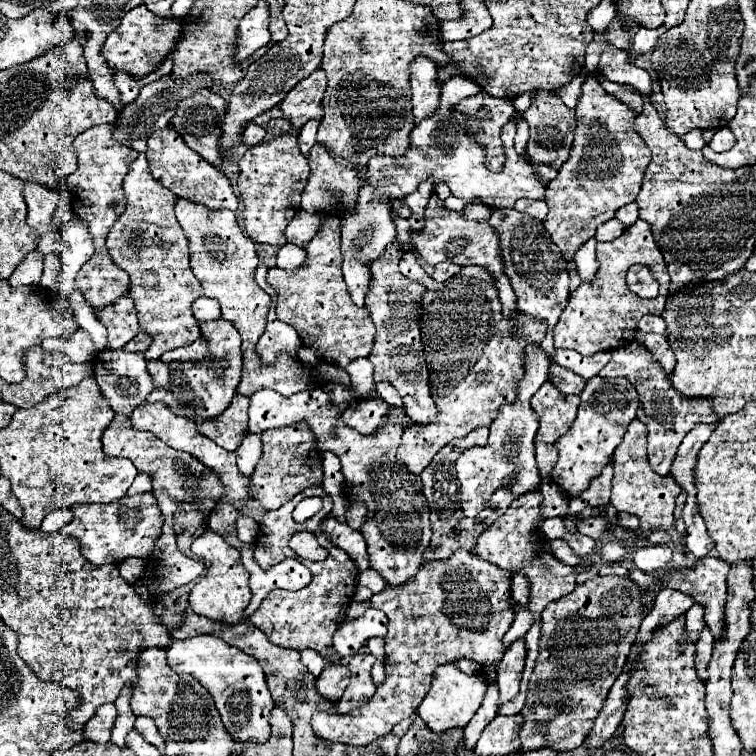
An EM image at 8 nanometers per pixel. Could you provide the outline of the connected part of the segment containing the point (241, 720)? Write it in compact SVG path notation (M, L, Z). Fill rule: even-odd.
M197 635L191 639L173 639L167 647L167 663L175 673L193 675L213 697L225 729L237 741L259 741L263 743L269 733L269 713L275 707L267 689L265 673L259 661L237 647L227 645L215 635Z

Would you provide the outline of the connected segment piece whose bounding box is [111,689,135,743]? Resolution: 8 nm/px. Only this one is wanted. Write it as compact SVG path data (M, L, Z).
M127 689L127 693L123 693L123 697L119 697L119 701L115 701L117 721L115 721L113 735L111 735L111 741L113 741L113 743L125 743L125 735L133 729L135 715L131 713L129 699L131 699L131 689Z

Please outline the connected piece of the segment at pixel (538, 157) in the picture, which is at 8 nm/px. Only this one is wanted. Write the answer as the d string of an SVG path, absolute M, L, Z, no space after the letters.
M537 91L535 101L523 113L523 119L531 127L531 137L529 137L529 143L527 143L527 157L529 157L529 161L547 163L547 165L559 169L567 161L569 149L571 149L571 143L573 143L575 111L569 109L567 105L563 105L563 101L557 95L549 93L549 91Z

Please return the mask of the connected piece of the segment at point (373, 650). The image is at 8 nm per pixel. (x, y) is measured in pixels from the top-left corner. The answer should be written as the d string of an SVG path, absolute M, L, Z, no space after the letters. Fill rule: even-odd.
M373 637L367 641L367 647L369 647L369 653L375 655L377 659L383 659L385 657L385 641L383 637Z

